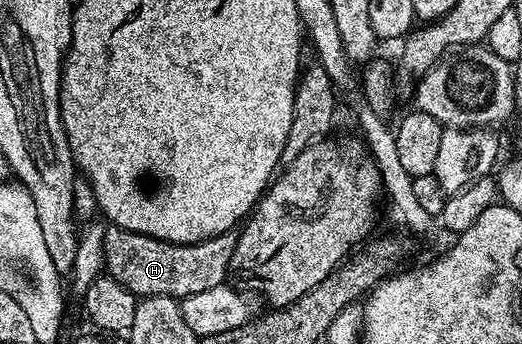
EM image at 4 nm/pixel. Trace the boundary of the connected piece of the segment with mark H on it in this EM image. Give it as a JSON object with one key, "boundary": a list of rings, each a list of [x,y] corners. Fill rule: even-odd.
{"boundary":[[[109,225],[106,226],[106,235],[103,237],[104,270],[133,295],[161,295],[163,298],[180,301],[191,293],[203,293],[226,282],[238,236],[236,230],[231,230],[198,243],[168,243],[162,239],[147,237],[143,233]]]}

